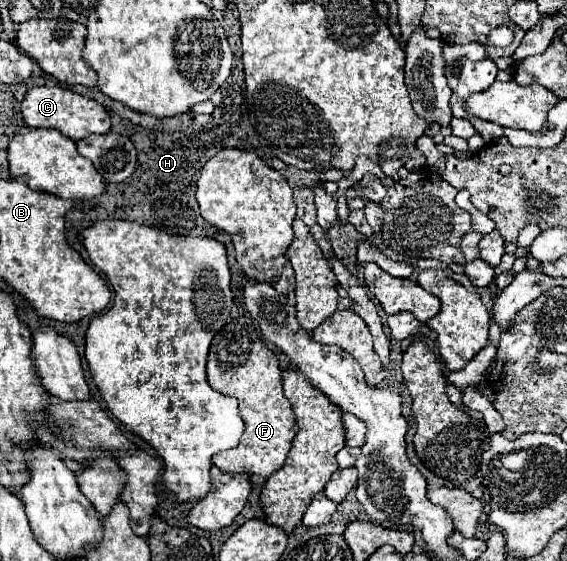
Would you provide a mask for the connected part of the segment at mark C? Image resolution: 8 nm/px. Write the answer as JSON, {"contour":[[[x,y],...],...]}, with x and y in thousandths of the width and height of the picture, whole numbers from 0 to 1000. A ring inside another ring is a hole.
{"contour":[[[60,153],[46,164],[46,175],[39,178],[39,210],[56,228],[99,228],[113,242],[127,250],[145,250],[155,239],[187,239],[194,235],[198,214],[194,203],[180,185],[169,178],[145,171],[123,157],[109,153]]]}

